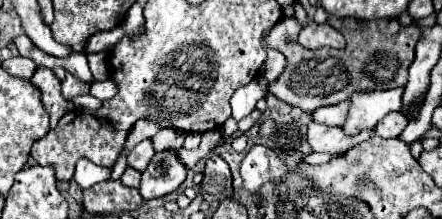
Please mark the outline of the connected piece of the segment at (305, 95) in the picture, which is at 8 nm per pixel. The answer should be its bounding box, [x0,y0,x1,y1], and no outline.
[266,17,420,113]

